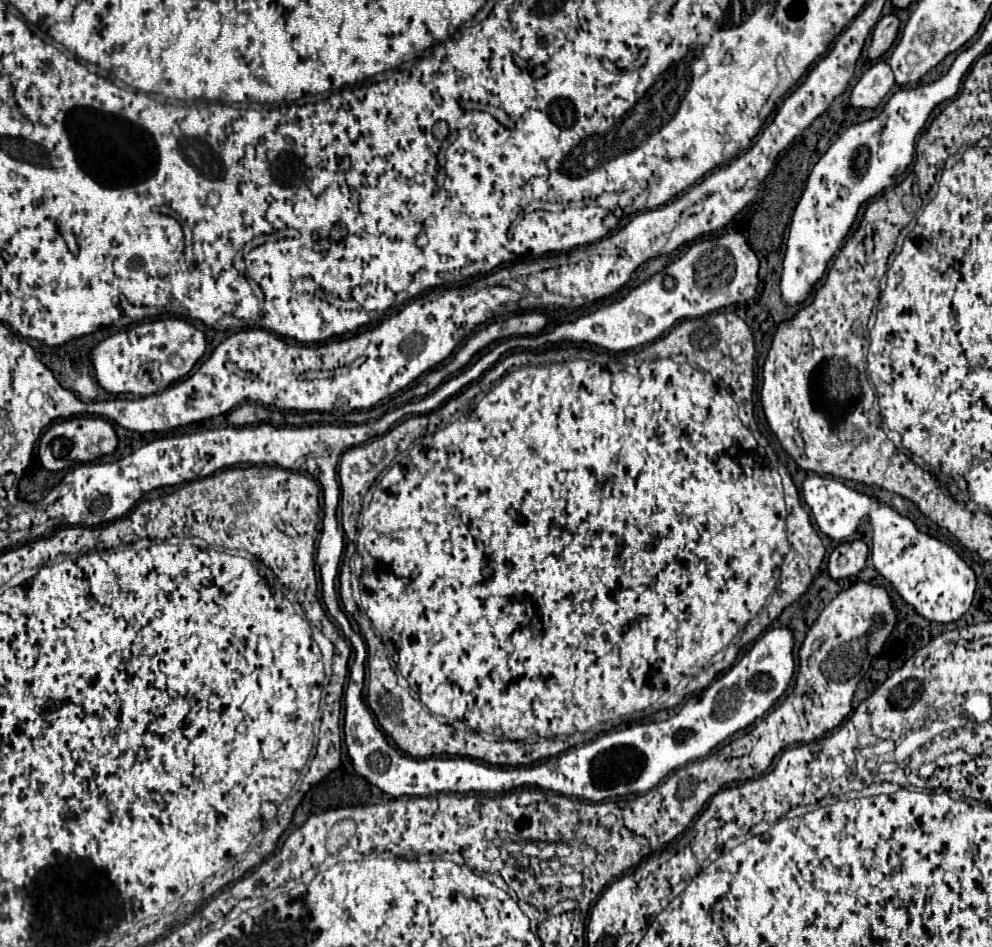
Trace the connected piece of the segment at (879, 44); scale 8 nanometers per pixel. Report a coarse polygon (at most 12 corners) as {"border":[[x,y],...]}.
{"border":[[884,15],[872,33],[870,61],[888,51],[898,35],[900,19]]}

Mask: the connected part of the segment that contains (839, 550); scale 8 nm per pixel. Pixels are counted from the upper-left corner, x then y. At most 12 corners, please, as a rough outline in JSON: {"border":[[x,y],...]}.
{"border":[[846,541],[828,557],[832,579],[854,577],[868,557],[864,541]]}

